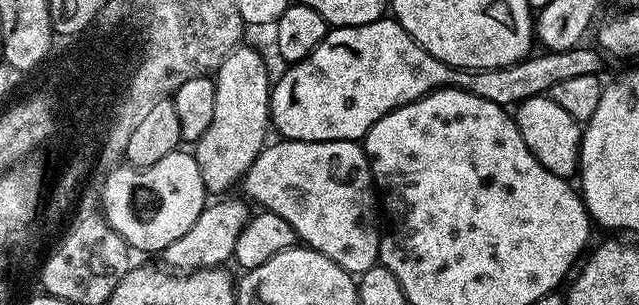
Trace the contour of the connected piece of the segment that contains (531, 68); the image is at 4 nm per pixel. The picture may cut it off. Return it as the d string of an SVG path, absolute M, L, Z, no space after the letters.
M382 18L350 28L333 28L311 50L307 58L297 64L288 65L281 77L276 77L269 94L269 118L272 127L277 127L277 136L287 140L302 140L303 142L323 142L324 140L355 140L364 141L365 135L379 122L379 118L386 116L404 104L415 102L419 98L436 92L438 88L458 88L464 92L475 94L479 98L487 98L487 102L495 102L502 106L516 106L521 101L532 96L544 96L559 82L567 78L579 78L579 74L598 75L602 70L603 56L596 47L578 46L559 50L558 52L542 51L542 56L530 54L524 60L515 62L511 66L502 68L452 68L447 62L439 62L403 26L392 18Z

